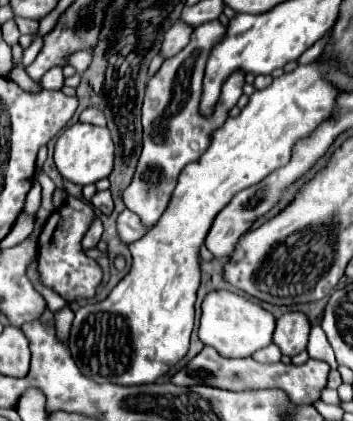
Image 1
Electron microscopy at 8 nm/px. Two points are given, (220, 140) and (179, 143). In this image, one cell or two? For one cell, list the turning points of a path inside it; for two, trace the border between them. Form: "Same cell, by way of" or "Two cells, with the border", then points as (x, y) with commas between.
Two cells, with the border (191, 162), (196, 162), (199, 159), (199, 156), (205, 152), (209, 145), (210, 135), (215, 130), (220, 129), (226, 122)

